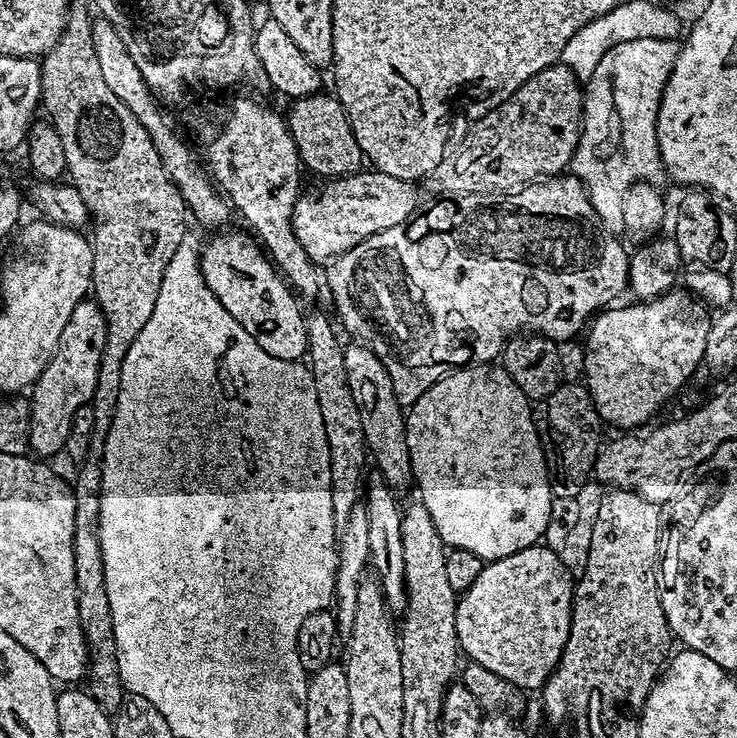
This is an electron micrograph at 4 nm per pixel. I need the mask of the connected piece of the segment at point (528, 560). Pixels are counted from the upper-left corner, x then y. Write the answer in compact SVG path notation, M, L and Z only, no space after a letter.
M543 543L531 544L526 550L518 550L518 554L485 563L482 574L474 578L474 586L464 591L456 602L459 651L463 655L465 652L471 663L494 670L498 678L506 678L506 682L521 690L540 690L547 682L566 646L572 621L574 579L561 562L559 551L544 547Z

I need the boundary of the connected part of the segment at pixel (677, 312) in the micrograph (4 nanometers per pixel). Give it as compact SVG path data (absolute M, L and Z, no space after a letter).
M673 287L672 291L664 292L655 300L647 302L631 302L625 308L616 308L620 306L608 306L603 309L591 321L590 327L587 329L588 341L584 344L584 376L588 393L592 395L594 406L598 410L601 421L605 425L613 424L616 428L624 428L620 430L636 430L639 424L644 424L692 375L696 372L696 367L699 369L704 362L704 351L706 350L706 334L710 334L710 326L712 325L712 316L709 309L701 299L697 299L692 292L685 290L683 287Z

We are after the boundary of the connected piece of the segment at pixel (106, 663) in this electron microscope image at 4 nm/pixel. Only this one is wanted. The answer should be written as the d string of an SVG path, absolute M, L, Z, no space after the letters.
M73 3L66 13L64 21L64 29L58 38L58 42L49 51L44 53L42 63L40 64L40 95L42 97L42 108L52 115L50 124L53 126L61 139L62 149L65 151L65 166L69 183L78 190L80 197L84 200L87 209L91 215L91 223L93 232L90 232L90 242L92 245L91 260L91 293L93 300L102 310L103 320L106 324L106 334L103 342L103 350L100 351L98 376L95 378L94 394L89 400L88 407L91 410L91 428L90 439L86 449L85 457L77 463L75 478L72 478L73 494L75 502L75 528L74 528L74 578L75 578L75 604L78 606L79 625L82 626L84 641L88 647L88 670L86 673L86 691L94 698L94 702L102 708L104 712L114 714L118 710L118 706L122 702L122 698L126 695L124 684L120 680L120 671L118 670L118 654L116 653L116 643L114 642L114 626L110 618L110 604L106 598L106 588L104 586L104 567L102 566L102 552L100 550L100 487L104 484L104 465L102 463L105 456L106 438L109 436L110 426L113 424L114 410L117 408L118 390L121 389L121 372L122 362L125 361L126 351L133 344L134 338L141 332L142 327L149 321L150 314L154 310L154 302L157 301L158 290L161 289L162 278L165 276L165 268L169 264L170 258L173 257L175 250L181 245L182 241L187 237L186 220L188 222L187 206L183 202L183 198L174 184L173 180L168 176L162 164L162 158L158 156L158 152L154 148L153 142L150 140L150 134L147 133L146 127L138 122L138 118L127 109L125 103L121 101L106 86L105 79L98 68L98 58L95 57L94 46L91 40L91 30L93 21L88 18L88 12L82 5Z

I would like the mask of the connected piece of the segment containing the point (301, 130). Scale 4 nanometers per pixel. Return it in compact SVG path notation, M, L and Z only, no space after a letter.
M317 94L301 96L289 112L286 112L286 123L296 143L300 163L305 169L317 172L321 178L350 176L361 171L365 163L364 153L354 138L348 116L335 95Z

